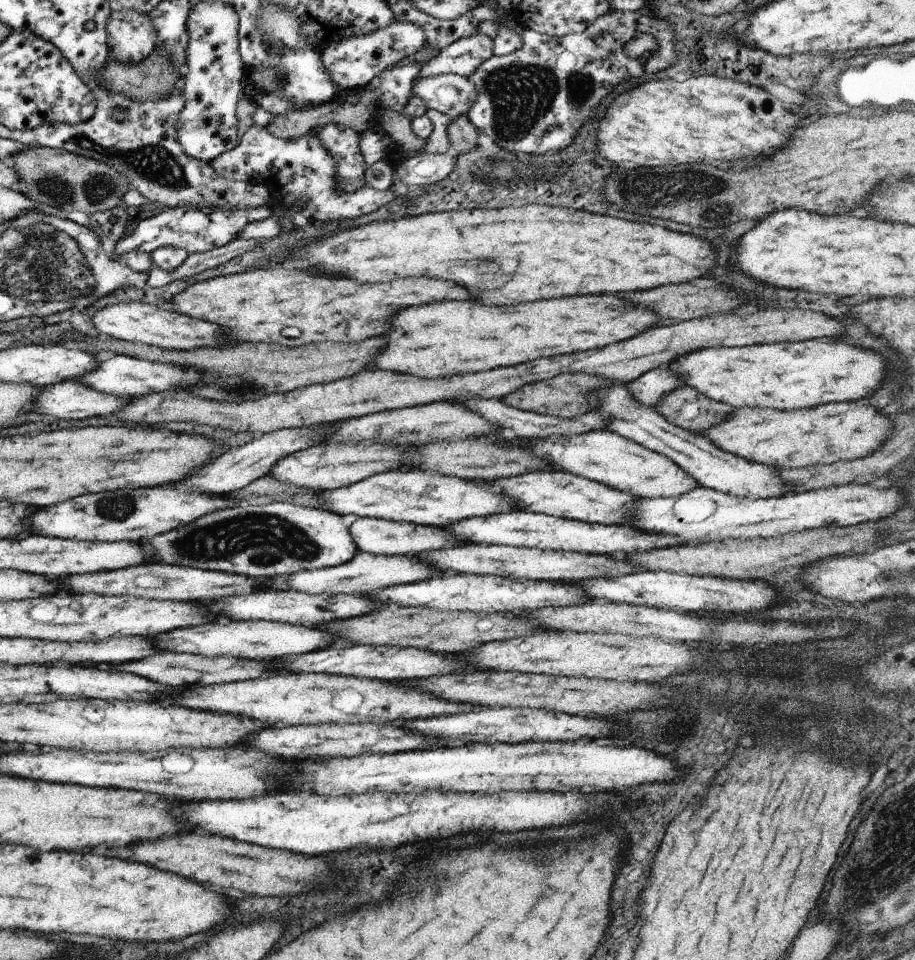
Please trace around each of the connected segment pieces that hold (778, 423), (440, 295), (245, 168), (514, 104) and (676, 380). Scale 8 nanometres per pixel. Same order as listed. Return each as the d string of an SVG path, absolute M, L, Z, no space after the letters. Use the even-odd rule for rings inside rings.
M860 400L790 411L762 407L735 408L722 424L699 434L714 442L720 450L764 466L787 470L858 460L874 452L880 446L880 440L886 440L888 432L890 420L878 412L874 416L874 408Z
M272 266L240 274L212 278L188 286L184 292L176 294L172 302L165 307L173 309L190 318L200 318L212 324L218 324L226 330L228 338L251 343L274 343L285 347L300 347L314 342L360 342L370 336L382 334L384 320L400 308L424 304L424 302L442 302L442 300L468 300L470 294L456 286L454 282L430 280L430 278L400 278L386 284L356 284L346 278L322 278L298 268Z
M254 125L239 140L234 150L220 154L210 161L215 173L226 180L244 181L251 185L266 185L275 197L296 200L300 212L308 220L321 223L336 220L356 220L360 216L372 214L394 200L390 189L375 190L369 184L358 188L354 194L336 192L336 164L332 154L322 146L322 142L311 132L298 140L282 140L267 131L267 127Z
M612 11L606 12L593 20L581 33L551 37L540 34L532 29L524 29L521 35L524 46L506 56L492 55L482 62L468 80L476 88L476 102L468 110L467 118L486 136L508 153L518 153L521 156L546 154L552 151L562 156L562 150L570 148L570 142L576 140L578 130L588 121L595 121L595 113L600 102L614 86L622 80L632 78L647 79L647 74L662 71L674 62L674 46L676 42L670 26L664 20L646 11ZM640 34L650 34L656 38L658 50L652 52L646 60L630 58L624 52L624 44Z
M663 365L646 372L625 385L630 390L630 394L638 400L638 404L655 409L656 404L660 404L660 400L666 394L684 386L684 382L682 382L680 374L674 374L670 370L669 365Z

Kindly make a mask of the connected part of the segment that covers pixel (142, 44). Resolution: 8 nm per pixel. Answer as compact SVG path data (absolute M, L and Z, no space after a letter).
M111 10L110 20L106 24L108 32L109 56L114 62L122 64L138 64L140 60L148 58L152 52L156 51L156 30L150 22L150 14L140 14L136 10Z

